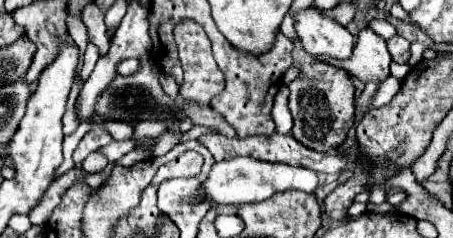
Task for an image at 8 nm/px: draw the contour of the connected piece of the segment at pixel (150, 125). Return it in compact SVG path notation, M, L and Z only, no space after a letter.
M141 121L135 127L135 135L133 139L141 139L141 137L159 137L161 133L165 133L169 127L163 121Z

